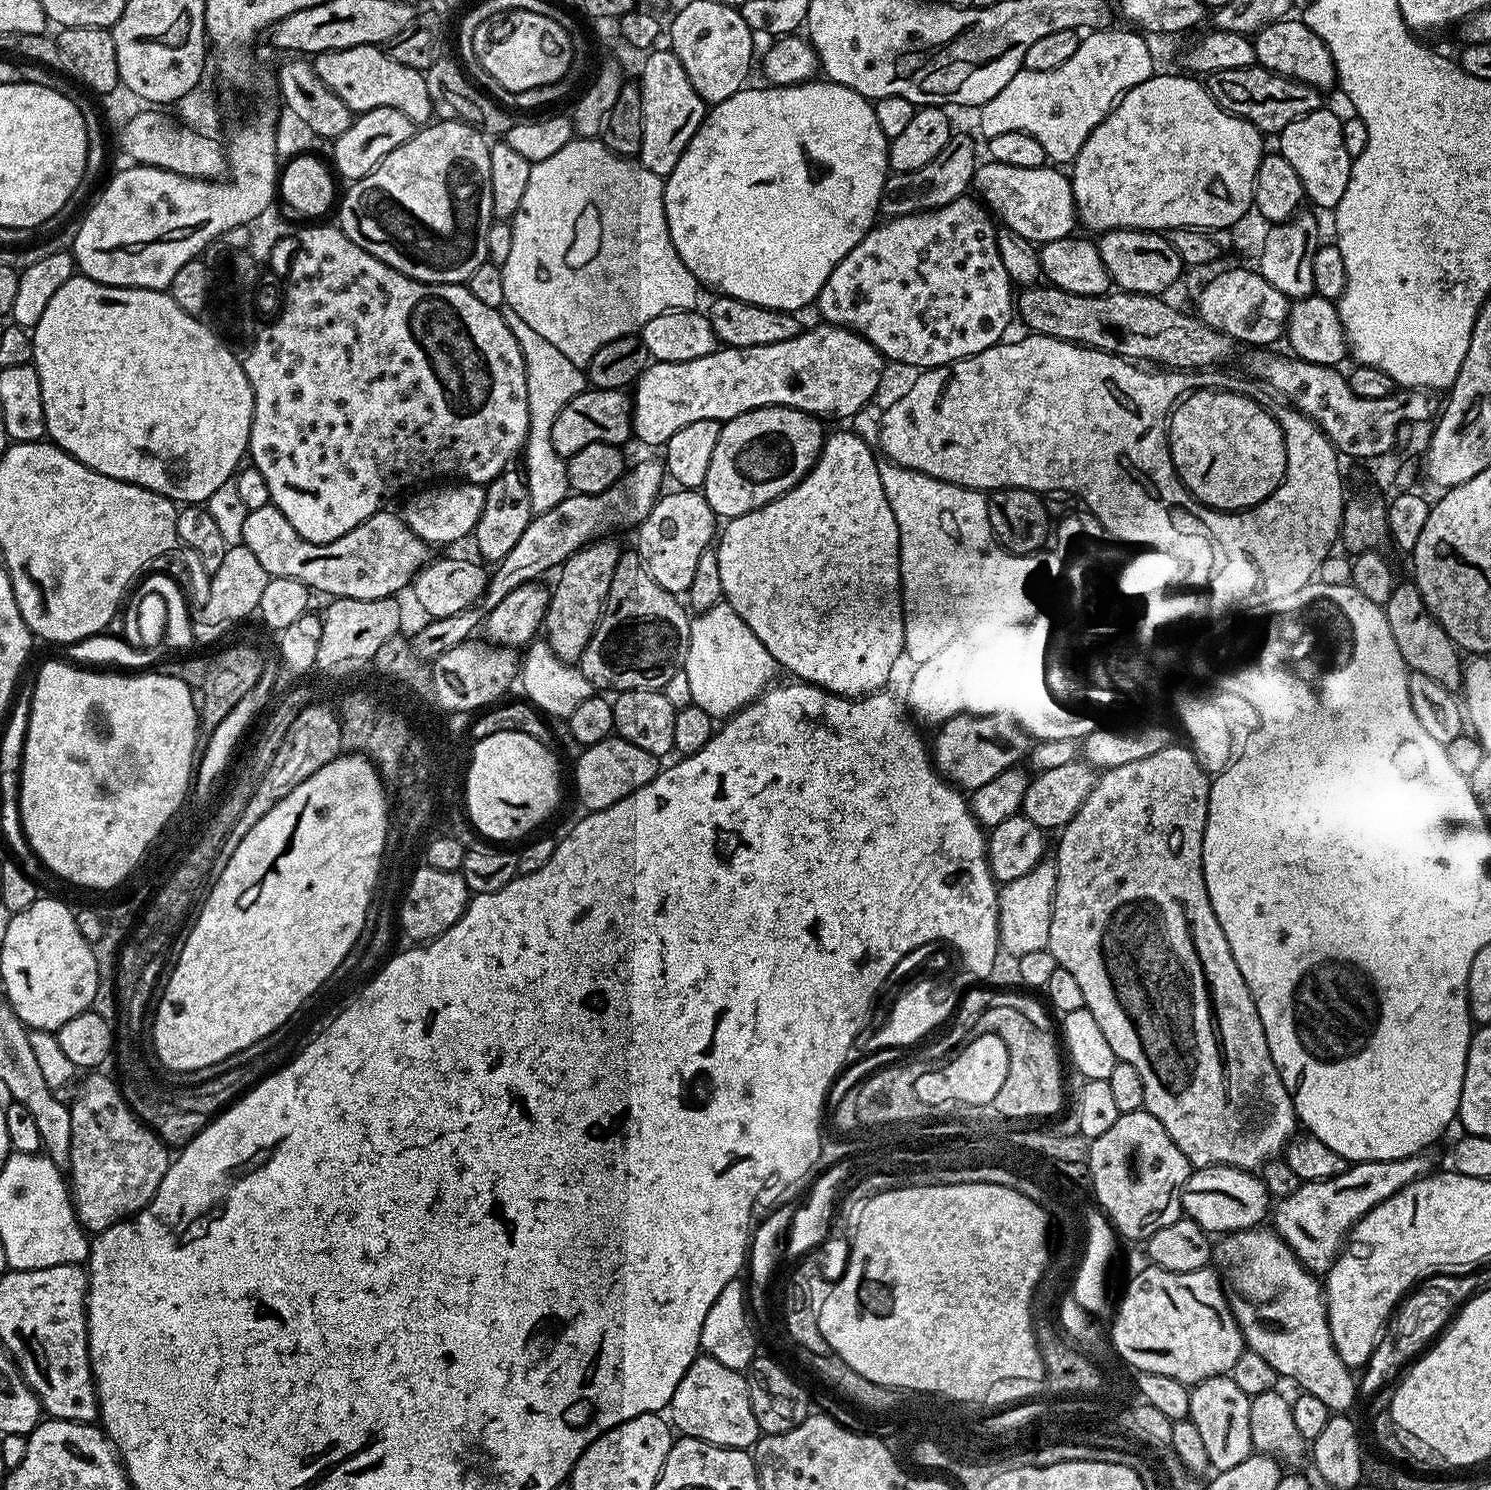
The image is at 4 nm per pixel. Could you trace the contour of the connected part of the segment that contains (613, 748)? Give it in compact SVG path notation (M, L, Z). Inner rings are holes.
M619 738L587 745L581 752L584 753L576 760L576 796L585 804L585 809L593 812L614 806L614 802L646 786L646 782L653 780L662 767L657 757Z

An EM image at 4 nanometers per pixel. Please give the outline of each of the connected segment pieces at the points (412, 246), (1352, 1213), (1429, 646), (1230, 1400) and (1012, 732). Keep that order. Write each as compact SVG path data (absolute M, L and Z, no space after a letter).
M437 119L417 130L406 143L398 146L398 150L386 154L386 158L382 158L380 165L371 174L355 181L349 188L352 189L345 196L343 193L338 204L338 212L340 208L338 227L354 242L358 242L358 246L362 246L362 250L374 254L374 258L386 262L394 270L427 284L464 284L470 278L470 274L474 274L474 270L478 270L478 266L482 266L482 262L488 259L486 230L490 230L494 219L492 199L490 198L490 144L485 133L481 132L479 128L471 128L469 124L463 124L457 120Z
M1419 1155L1401 1160L1361 1160L1345 1167L1344 1172L1337 1176L1325 1180L1305 1180L1294 1194L1275 1205L1270 1216L1274 1231L1288 1243L1290 1250L1296 1253L1309 1272L1327 1273L1340 1255L1340 1249L1344 1247L1354 1225L1367 1212L1374 1210L1374 1206L1386 1202L1386 1198L1429 1171L1424 1159L1423 1155Z
M1397 583L1389 600L1382 607L1386 614L1386 622L1390 622L1390 634L1394 634L1394 642L1398 642L1398 650L1402 650L1402 658L1409 669L1434 678L1438 686L1459 689L1462 684L1461 653L1446 634L1446 630L1442 630L1440 623L1428 611L1416 583Z
M1231 1375L1206 1378L1190 1391L1188 1415L1194 1426L1198 1426L1198 1434L1202 1434L1208 1463L1216 1472L1230 1470L1230 1466L1238 1466L1238 1462L1253 1455L1254 1449L1250 1438L1251 1401L1252 1397L1242 1394L1238 1382L1234 1382Z
M1004 712L955 716L941 724L935 736L936 745L933 743L930 748L932 763L949 784L961 790L981 788L998 774L1021 763L1030 750L1030 738L1017 726L1011 715Z

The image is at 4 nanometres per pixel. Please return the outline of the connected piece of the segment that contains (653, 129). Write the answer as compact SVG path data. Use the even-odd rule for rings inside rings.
M652 50L643 57L644 65L640 68L640 101L642 102L642 146L638 162L650 174L658 174L667 178L678 166L678 158L686 150L690 138L704 121L706 105L698 98L698 90L690 86L690 78L686 78L686 70L682 70L682 62L671 50Z

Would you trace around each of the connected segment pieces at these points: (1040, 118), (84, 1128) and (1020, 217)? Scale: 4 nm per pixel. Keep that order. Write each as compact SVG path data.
M1119 26L1104 31L1089 31L1081 39L1078 50L1074 50L1070 62L1062 62L1058 70L1021 70L1014 74L1010 82L998 91L994 98L979 105L981 137L997 136L1021 132L1030 134L1030 138L1038 138L1042 150L1046 150L1049 161L1056 166L1068 166L1075 160L1078 150L1090 138L1096 127L1112 113L1112 109L1131 88L1149 80L1154 74L1152 68L1152 48L1139 31L1123 32Z
M88 1074L76 1092L76 1101L70 1107L70 1150L66 1157L66 1172L70 1177L72 1203L76 1218L89 1233L104 1232L119 1220L135 1216L137 1212L152 1201L158 1186L166 1174L170 1163L169 1145L157 1138L151 1128L133 1112L132 1107L124 1100L124 1093L115 1079L104 1074Z
M994 159L981 163L976 169L974 188L979 199L998 217L999 223L1022 238L1039 246L1058 238L1073 235L1078 217L1072 193L1072 182L1059 167L1045 166L1025 170L1022 166L1006 166Z

